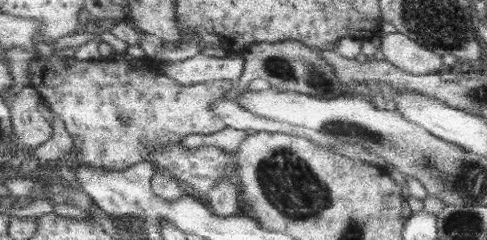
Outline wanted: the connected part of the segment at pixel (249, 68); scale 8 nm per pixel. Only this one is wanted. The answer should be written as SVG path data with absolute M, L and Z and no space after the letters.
M288 40L277 43L257 43L251 45L251 48L243 53L243 55L247 60L246 69L243 77L237 81L237 85L241 92L247 91L251 82L260 78L267 80L273 87L278 88L279 90L309 94L315 98L341 98L348 95L352 90L339 79L339 76L337 76L335 72L335 66L321 56L321 51L319 49L313 49L311 46L307 46L297 40Z

